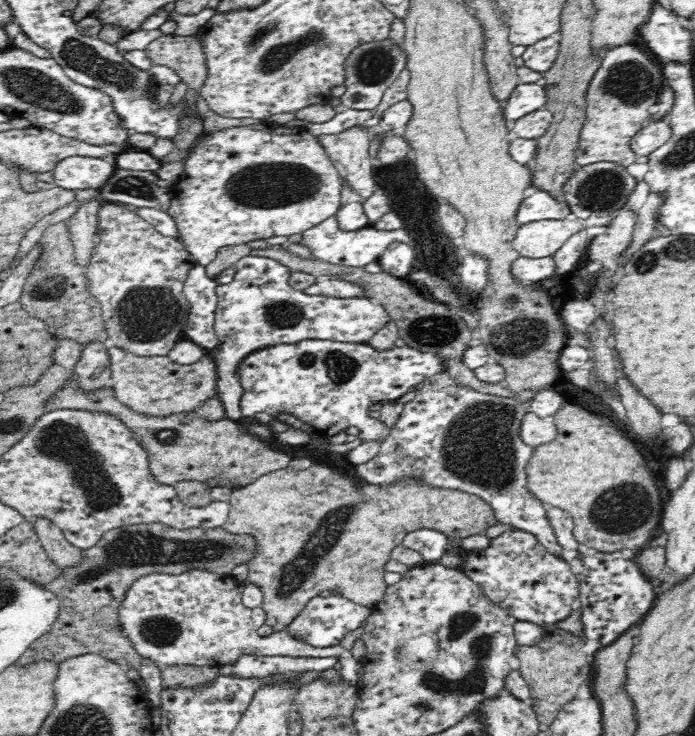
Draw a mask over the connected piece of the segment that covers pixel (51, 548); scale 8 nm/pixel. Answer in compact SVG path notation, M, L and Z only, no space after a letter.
M47 518L32 520L36 536L40 539L48 559L63 569L68 566L78 566L82 562L84 549L72 546L63 532Z

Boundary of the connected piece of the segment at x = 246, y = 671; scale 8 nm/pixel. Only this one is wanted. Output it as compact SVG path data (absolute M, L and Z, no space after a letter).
M245 655L232 664L218 667L218 674L233 678L268 678L288 672L325 671L333 668L339 658L274 657Z

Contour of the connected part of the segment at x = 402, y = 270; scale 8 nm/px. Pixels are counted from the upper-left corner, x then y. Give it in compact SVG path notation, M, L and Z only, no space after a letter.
M392 242L379 258L382 271L398 279L407 280L414 268L415 251L403 242Z

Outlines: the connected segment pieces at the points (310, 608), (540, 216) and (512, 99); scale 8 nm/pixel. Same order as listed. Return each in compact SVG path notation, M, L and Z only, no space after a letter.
M340 594L318 595L308 601L296 620L288 626L286 632L295 640L312 647L336 647L346 635L364 626L371 609L371 607L356 604Z
M538 190L523 200L516 221L522 225L545 219L561 220L569 217L572 217L572 214L565 199L554 198L547 192Z
M535 82L532 84L520 83L508 97L502 107L502 115L505 120L518 120L529 112L544 108L547 101L544 86Z

